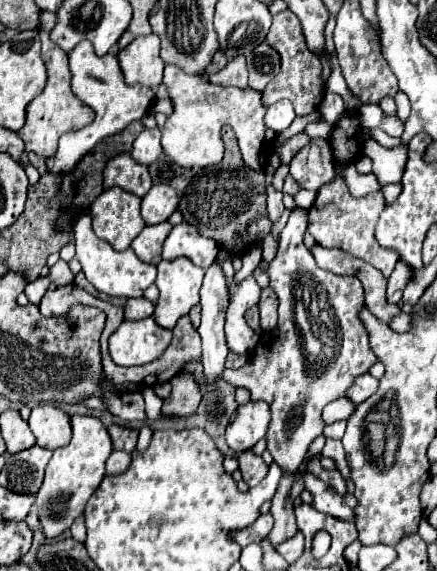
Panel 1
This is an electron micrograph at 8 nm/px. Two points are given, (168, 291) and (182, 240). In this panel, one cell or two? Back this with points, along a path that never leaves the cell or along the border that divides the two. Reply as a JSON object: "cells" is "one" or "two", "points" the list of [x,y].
{"cells":"two","points":[[162,259],[174,260],[177,258],[185,257],[191,260],[193,264],[196,264],[199,268],[202,268],[205,271]]}

